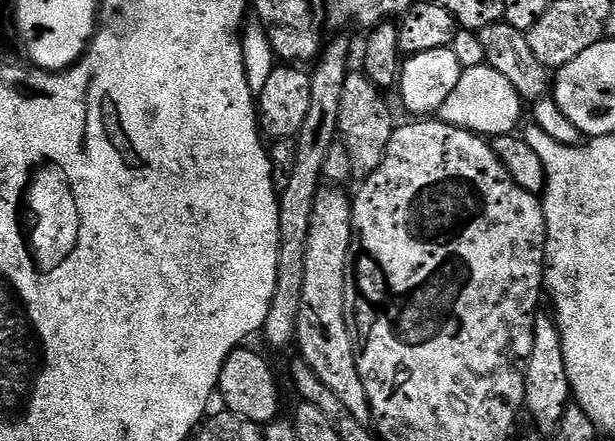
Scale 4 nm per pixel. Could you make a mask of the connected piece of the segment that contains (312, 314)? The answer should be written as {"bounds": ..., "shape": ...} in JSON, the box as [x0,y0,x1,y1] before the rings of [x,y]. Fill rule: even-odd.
{"bounds":[296,186,371,422],"shape":[[[338,186],[323,187],[316,194],[315,205],[312,206],[296,348],[302,351],[301,359],[344,402],[345,408],[356,419],[366,422],[371,419],[370,403],[368,394],[364,394],[364,382],[360,382],[351,328],[345,321],[344,265],[352,257],[352,245],[356,240],[354,206],[351,197],[346,197],[341,190]]]}

